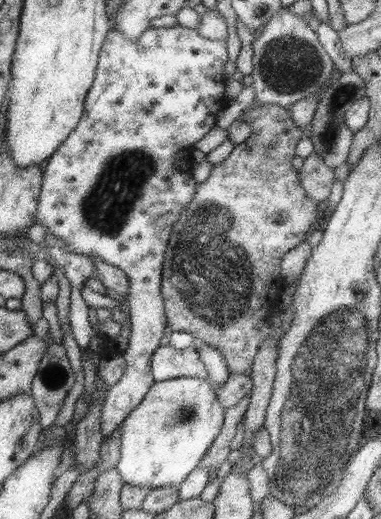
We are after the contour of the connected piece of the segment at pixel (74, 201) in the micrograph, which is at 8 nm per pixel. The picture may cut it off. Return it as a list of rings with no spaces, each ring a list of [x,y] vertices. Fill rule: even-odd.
[[[179,25],[169,28],[161,27],[159,29],[149,27],[145,29],[144,33],[141,33],[137,42],[129,42],[125,40],[125,37],[122,37],[121,33],[110,30],[99,50],[96,73],[89,92],[86,94],[81,117],[77,121],[75,129],[57,145],[57,149],[47,158],[47,164],[42,172],[39,200],[37,200],[35,212],[37,223],[45,227],[47,234],[61,239],[61,242],[65,242],[67,247],[71,247],[73,254],[97,257],[103,263],[109,263],[109,265],[121,269],[125,273],[127,280],[129,280],[129,289],[127,289],[127,293],[124,296],[124,301],[127,305],[130,335],[127,348],[121,351],[123,359],[125,359],[125,370],[123,370],[121,378],[111,388],[107,388],[107,392],[105,392],[105,399],[103,399],[103,404],[101,404],[100,433],[102,437],[111,435],[113,429],[120,425],[125,416],[141,403],[142,397],[154,382],[151,375],[151,356],[157,349],[157,346],[159,346],[159,339],[163,337],[167,328],[160,285],[163,255],[167,242],[170,239],[173,222],[177,221],[181,209],[185,209],[185,205],[189,205],[189,201],[191,201],[191,197],[195,193],[195,187],[197,187],[197,184],[191,178],[191,150],[193,145],[215,126],[215,117],[227,105],[224,97],[225,78],[222,72],[226,62],[227,45],[225,40],[207,40],[201,37],[196,30],[186,29]]]

